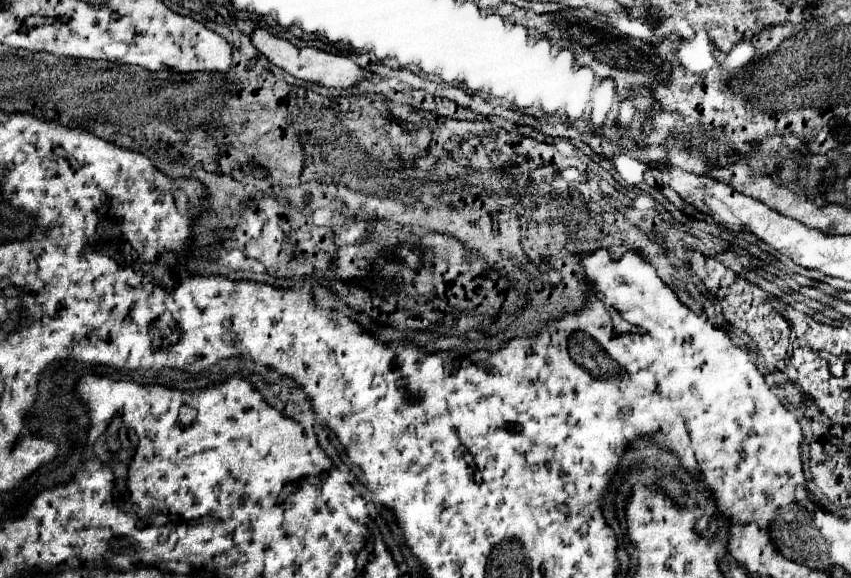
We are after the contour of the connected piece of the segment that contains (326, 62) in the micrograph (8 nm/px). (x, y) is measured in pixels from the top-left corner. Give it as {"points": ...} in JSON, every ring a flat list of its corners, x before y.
{"points":[[254,29,252,35,250,35,250,41,276,67,280,67,286,73,290,73,298,79,304,79,304,81,314,81,314,83,320,83,320,85,326,85,326,87,336,87,336,89,348,89,348,87,358,85,366,77,366,71,360,69,352,59,348,59,344,55,328,53,328,51,314,49,314,47,298,49,288,39,278,39,278,37,270,35,266,29]]}

